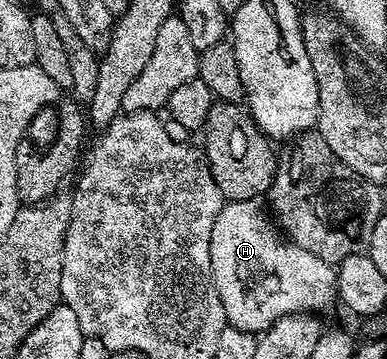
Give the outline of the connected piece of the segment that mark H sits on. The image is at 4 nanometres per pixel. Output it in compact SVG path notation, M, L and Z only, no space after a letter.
M225 201L221 206L219 215L215 219L215 227L211 227L211 271L215 279L215 291L219 291L219 299L223 303L223 311L225 312L226 322L232 328L242 329L254 335L260 335L265 330L272 327L279 319L283 319L283 315L291 315L292 313L308 313L310 315L325 315L325 312L334 304L338 304L337 296L337 270L332 265L328 265L323 259L319 259L319 255L311 255L311 251L303 251L303 247L299 247L288 237L284 236L282 230L260 209L257 201Z

